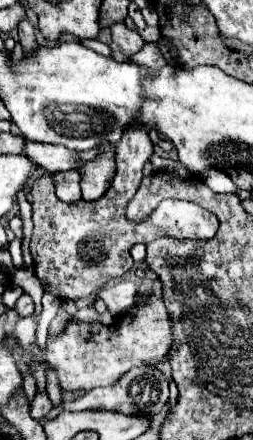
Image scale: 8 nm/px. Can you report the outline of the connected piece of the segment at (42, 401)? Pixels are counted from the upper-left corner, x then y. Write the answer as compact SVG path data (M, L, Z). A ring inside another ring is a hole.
M36 392L34 400L32 400L32 404L30 404L30 416L32 416L34 420L40 420L40 418L46 416L50 410L52 410L52 402L50 402L50 398L46 396L46 392Z

